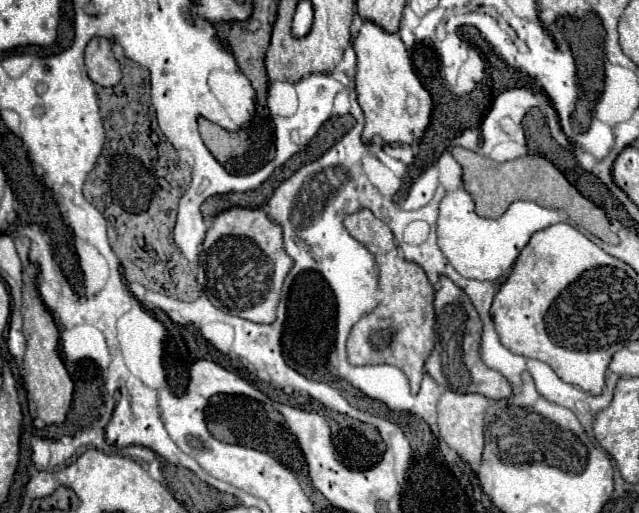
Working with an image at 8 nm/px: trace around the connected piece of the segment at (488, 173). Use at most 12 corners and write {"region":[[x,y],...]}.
{"region":[[454,147],[480,217],[524,199],[562,209],[610,245],[606,213],[548,159],[494,163]]}

